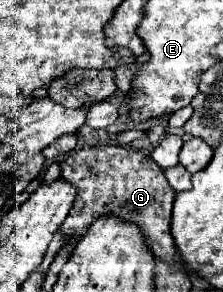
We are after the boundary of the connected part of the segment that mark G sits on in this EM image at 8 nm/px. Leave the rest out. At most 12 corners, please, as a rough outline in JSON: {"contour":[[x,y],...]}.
{"contour":[[85,147],[61,163],[77,195],[59,231],[105,215],[137,223],[153,257],[177,257],[175,199],[137,149]]}

